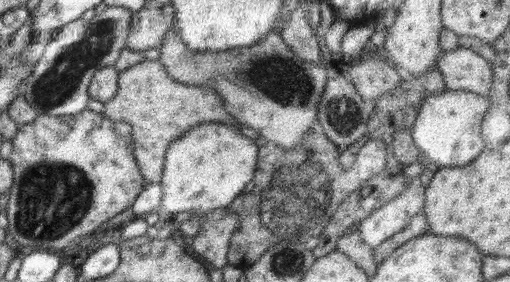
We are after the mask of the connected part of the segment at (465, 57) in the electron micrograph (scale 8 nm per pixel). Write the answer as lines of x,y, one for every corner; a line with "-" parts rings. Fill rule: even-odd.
473,48
443,51
435,63
447,91
471,91
488,96
493,84
492,68

